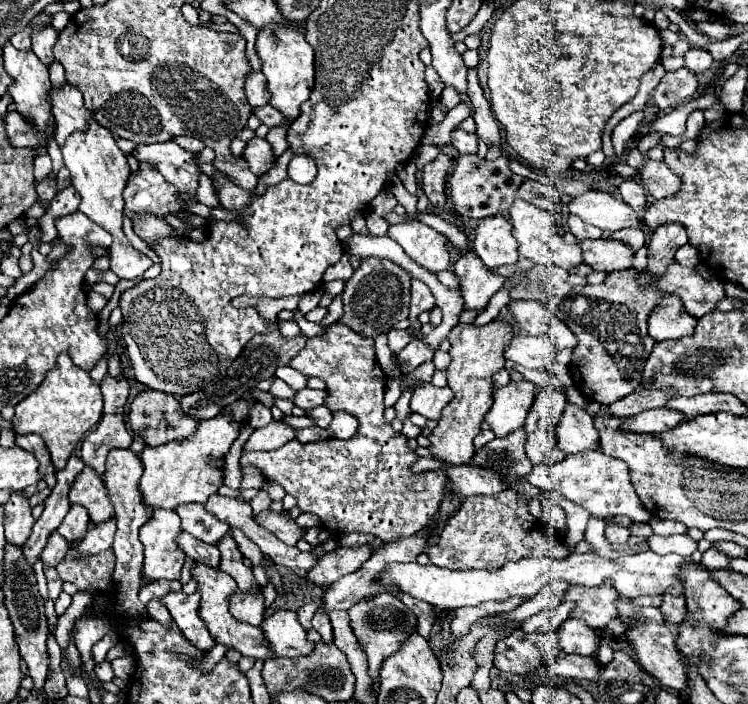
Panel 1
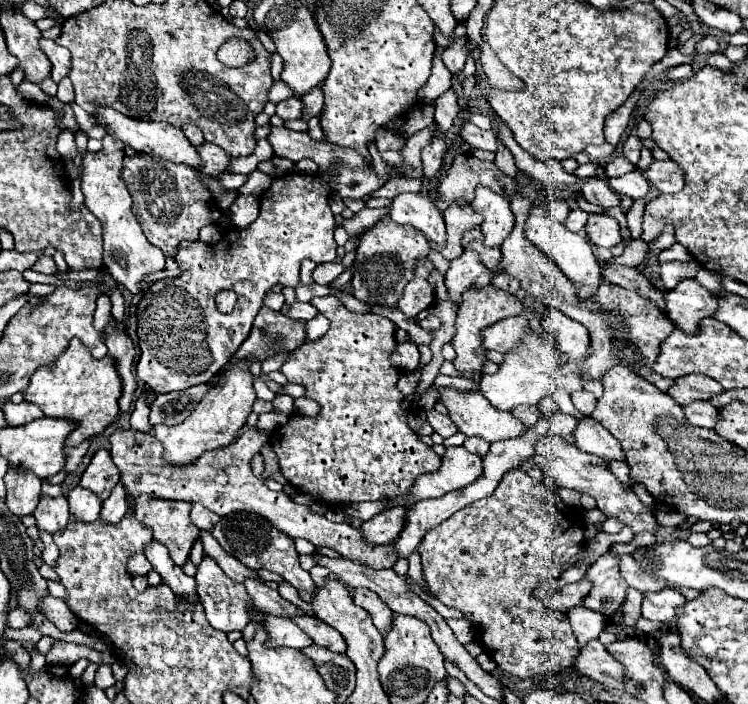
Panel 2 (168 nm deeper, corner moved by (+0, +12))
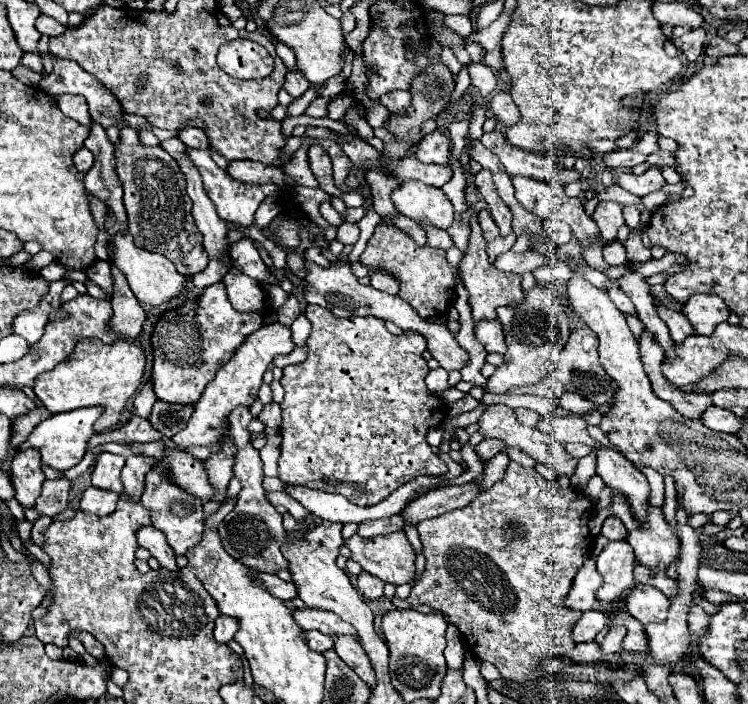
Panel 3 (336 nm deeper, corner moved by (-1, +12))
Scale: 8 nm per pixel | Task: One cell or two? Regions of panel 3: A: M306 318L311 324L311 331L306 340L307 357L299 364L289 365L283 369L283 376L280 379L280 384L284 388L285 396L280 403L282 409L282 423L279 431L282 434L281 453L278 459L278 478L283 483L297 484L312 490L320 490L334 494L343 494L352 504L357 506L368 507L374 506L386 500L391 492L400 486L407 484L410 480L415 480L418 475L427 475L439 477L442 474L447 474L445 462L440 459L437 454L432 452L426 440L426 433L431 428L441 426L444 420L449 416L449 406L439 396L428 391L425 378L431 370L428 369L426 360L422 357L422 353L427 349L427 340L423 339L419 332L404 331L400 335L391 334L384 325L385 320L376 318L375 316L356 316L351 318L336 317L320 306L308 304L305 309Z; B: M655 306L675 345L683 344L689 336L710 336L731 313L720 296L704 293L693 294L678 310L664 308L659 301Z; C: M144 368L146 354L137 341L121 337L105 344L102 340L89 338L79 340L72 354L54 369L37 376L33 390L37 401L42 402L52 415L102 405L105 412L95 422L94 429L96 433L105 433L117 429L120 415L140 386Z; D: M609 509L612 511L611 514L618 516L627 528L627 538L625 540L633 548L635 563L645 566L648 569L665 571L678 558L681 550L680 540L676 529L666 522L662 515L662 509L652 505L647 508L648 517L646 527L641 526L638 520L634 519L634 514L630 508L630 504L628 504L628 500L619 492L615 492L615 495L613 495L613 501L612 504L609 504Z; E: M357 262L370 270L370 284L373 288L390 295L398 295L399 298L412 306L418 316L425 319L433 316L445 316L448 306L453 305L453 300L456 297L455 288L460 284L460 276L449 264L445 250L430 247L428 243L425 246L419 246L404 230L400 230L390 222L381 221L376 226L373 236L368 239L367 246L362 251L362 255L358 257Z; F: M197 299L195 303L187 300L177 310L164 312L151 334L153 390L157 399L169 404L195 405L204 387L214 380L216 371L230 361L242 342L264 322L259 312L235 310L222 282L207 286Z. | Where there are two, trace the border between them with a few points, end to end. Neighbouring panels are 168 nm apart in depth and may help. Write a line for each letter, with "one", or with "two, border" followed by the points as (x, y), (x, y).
A: one
B: two, border (681, 308), (682, 313), (691, 323), (695, 334)
C: one
D: one
E: two, border (370, 273), (372, 271), (385, 271), (389, 273), (397, 281), (398, 294)
F: one

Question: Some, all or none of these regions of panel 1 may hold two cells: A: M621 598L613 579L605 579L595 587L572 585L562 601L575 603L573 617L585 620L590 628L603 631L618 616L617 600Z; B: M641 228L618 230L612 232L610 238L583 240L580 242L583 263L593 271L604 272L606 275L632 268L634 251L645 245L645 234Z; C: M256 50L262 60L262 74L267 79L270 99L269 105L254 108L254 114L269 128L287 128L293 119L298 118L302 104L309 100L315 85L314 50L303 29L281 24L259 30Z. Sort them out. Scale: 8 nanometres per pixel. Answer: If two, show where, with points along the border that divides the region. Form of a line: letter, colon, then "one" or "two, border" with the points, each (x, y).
A: one
B: two, border (610, 238), (620, 239), (634, 250)
C: two, border (269, 105), (275, 107), (288, 123)

